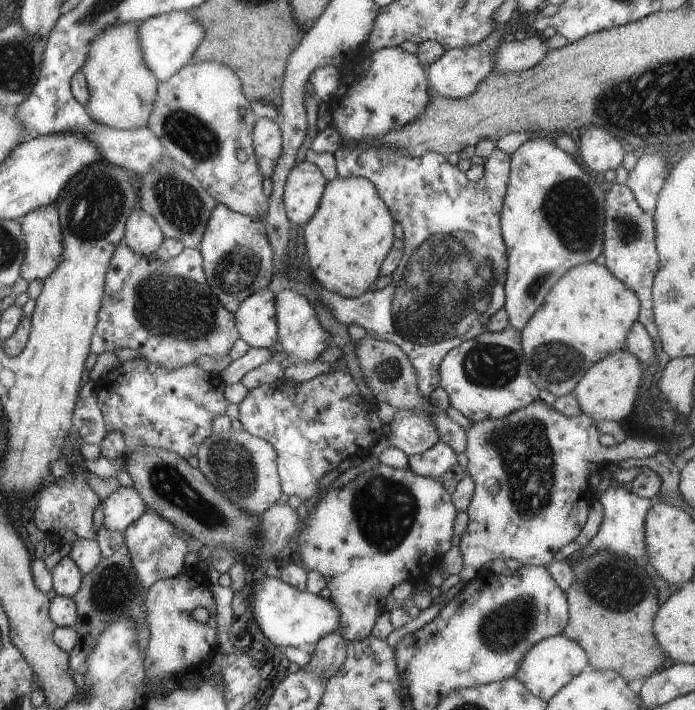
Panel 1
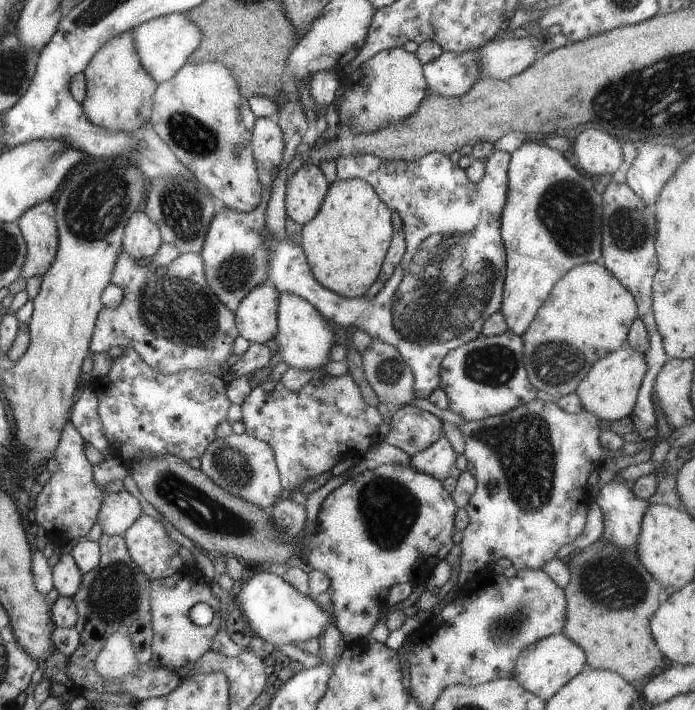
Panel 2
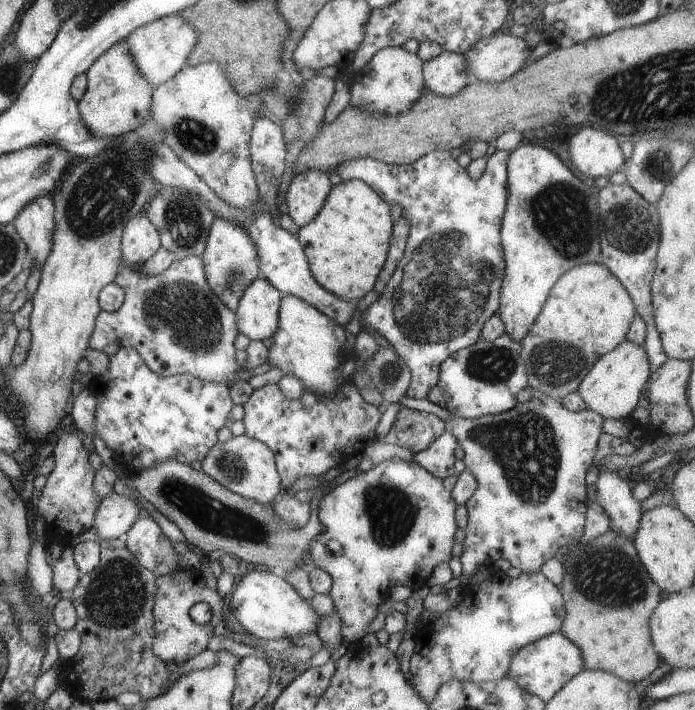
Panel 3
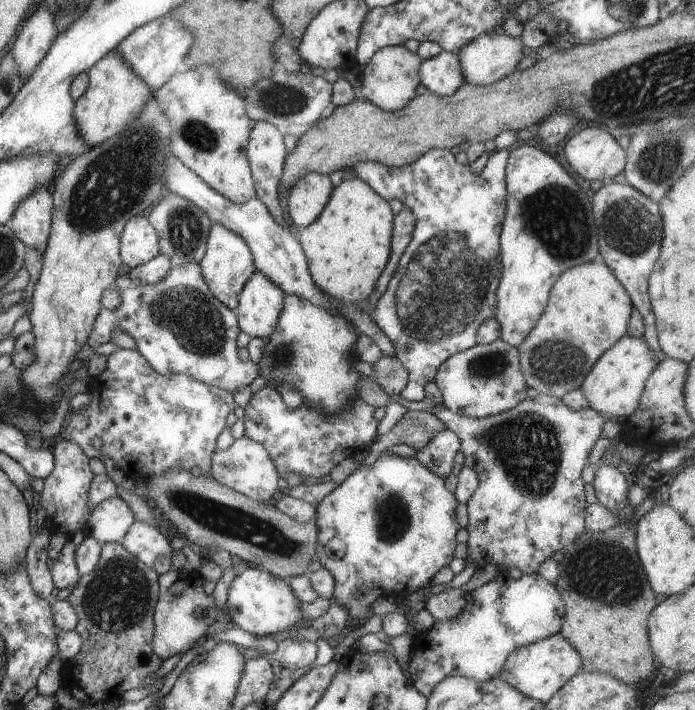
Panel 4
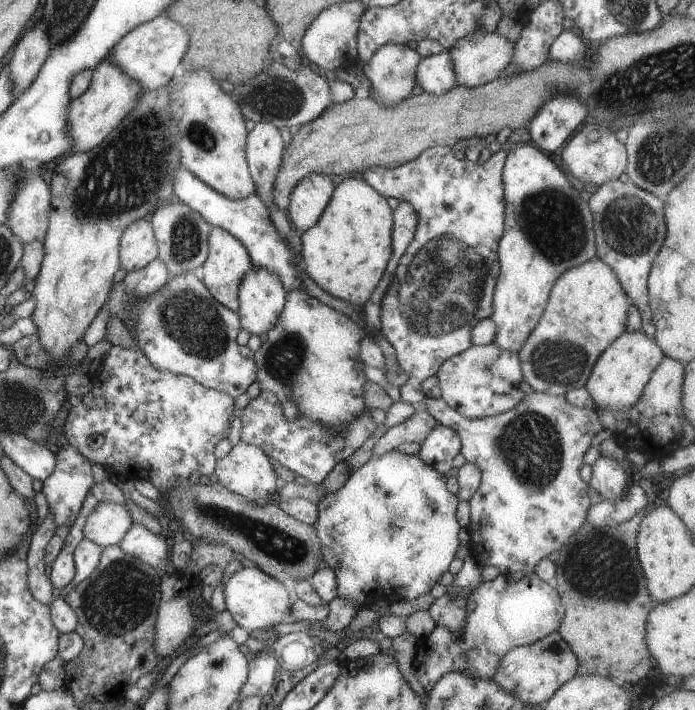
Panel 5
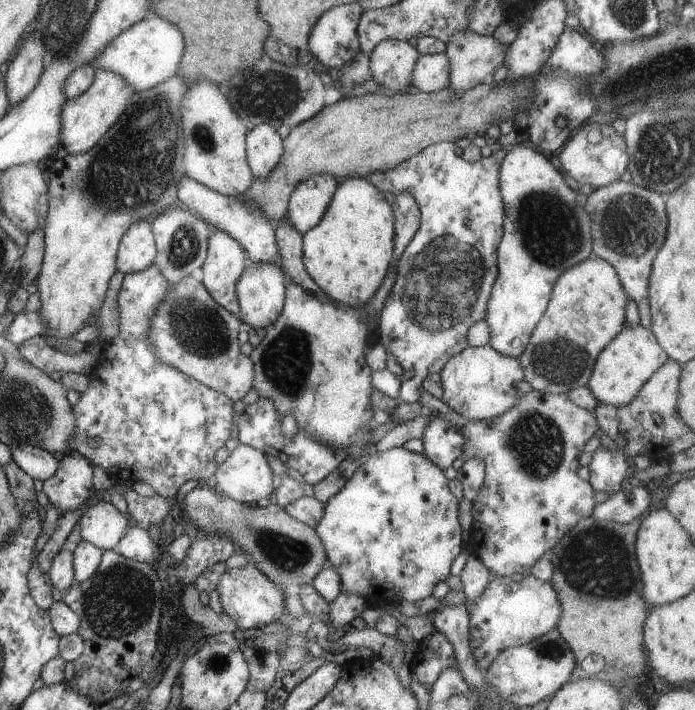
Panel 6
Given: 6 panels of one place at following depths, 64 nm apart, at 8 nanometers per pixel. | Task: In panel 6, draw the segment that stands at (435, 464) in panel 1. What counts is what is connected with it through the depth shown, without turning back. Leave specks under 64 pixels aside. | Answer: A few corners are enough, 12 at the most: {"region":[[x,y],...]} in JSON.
{"region":[[436,415],[423,455],[442,470],[465,457],[462,429]]}

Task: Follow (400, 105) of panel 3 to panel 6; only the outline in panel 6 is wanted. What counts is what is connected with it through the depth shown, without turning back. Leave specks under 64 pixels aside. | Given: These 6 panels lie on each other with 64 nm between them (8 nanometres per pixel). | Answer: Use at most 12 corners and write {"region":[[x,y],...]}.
{"region":[[386,39],[369,54],[386,95],[406,93],[419,55],[409,41]]}

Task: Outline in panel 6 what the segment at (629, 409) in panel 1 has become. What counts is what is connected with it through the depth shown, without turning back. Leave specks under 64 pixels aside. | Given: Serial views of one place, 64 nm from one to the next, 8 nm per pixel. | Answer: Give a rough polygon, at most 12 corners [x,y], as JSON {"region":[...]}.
{"region":[[625,326],[598,355],[587,387],[630,404],[668,359],[652,330]]}

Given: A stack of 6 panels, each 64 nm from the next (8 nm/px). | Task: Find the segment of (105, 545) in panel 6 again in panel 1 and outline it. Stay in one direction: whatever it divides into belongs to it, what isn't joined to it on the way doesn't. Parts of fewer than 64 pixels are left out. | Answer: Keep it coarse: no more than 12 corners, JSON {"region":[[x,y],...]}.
{"region":[[122,485],[102,505],[103,525],[123,531],[148,510]]}

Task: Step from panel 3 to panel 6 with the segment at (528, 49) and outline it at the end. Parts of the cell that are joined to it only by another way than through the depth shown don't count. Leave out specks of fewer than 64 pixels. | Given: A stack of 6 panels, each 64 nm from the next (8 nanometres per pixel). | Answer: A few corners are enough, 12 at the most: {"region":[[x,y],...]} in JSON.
{"region":[[468,29],[445,53],[449,86],[466,92],[505,64],[508,43]]}

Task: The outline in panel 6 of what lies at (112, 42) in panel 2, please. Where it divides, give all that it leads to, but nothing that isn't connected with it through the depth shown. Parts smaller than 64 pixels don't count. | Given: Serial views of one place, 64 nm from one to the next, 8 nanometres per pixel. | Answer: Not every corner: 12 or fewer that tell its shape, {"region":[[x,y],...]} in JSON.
{"region":[[119,74],[62,105],[62,146],[88,152],[136,92]]}

